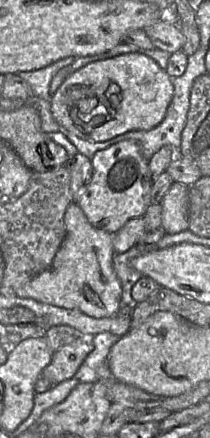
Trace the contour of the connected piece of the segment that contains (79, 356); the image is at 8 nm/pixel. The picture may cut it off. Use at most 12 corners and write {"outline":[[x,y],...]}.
{"outline":[[80,336],[52,355],[41,376],[53,385],[71,379],[94,348]]}

